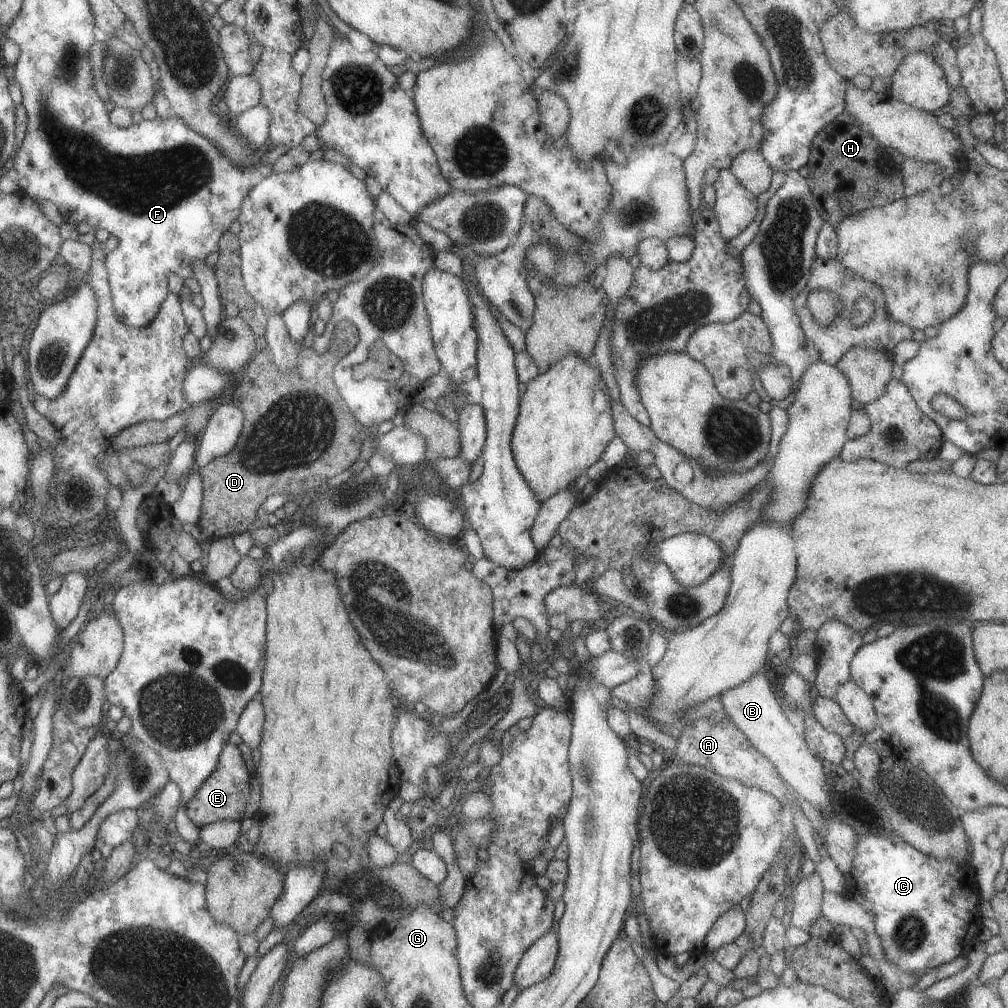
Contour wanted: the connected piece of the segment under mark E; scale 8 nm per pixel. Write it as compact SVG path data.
M226 743L218 755L218 760L212 774L203 780L185 806L187 818L195 824L197 829L216 821L241 821L244 809L250 796L249 780L251 774L247 772L245 762L236 746Z

